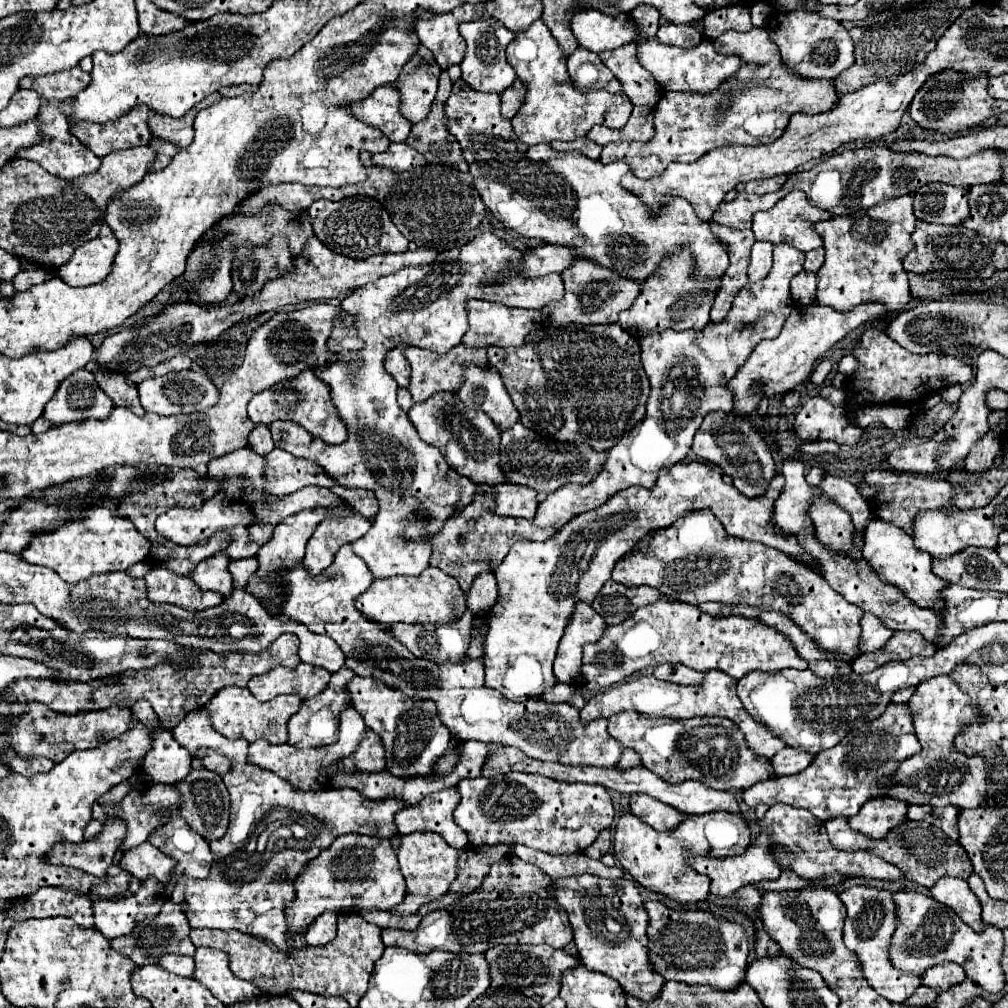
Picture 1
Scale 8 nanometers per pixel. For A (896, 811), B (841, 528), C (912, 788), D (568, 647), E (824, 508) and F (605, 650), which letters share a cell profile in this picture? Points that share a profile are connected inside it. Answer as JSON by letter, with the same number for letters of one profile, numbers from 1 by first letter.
{"A":1,"B":2,"C":3,"D":4,"E":2,"F":5}

